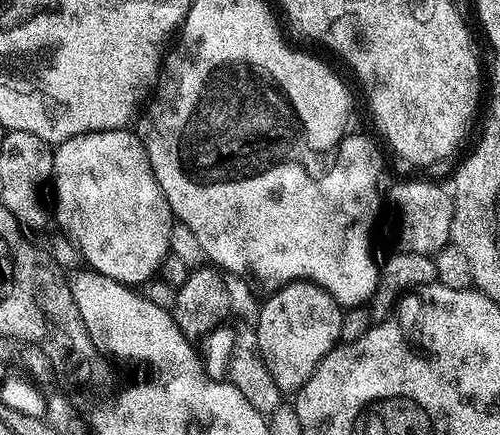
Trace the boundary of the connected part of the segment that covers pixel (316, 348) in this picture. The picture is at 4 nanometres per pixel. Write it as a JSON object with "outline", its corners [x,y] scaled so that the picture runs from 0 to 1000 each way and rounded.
{"outline":[[[608,646],[556,660],[536,685],[522,697],[510,745],[522,818],[564,903],[592,903],[630,857],[638,830],[682,786],[686,708],[648,660]]]}

